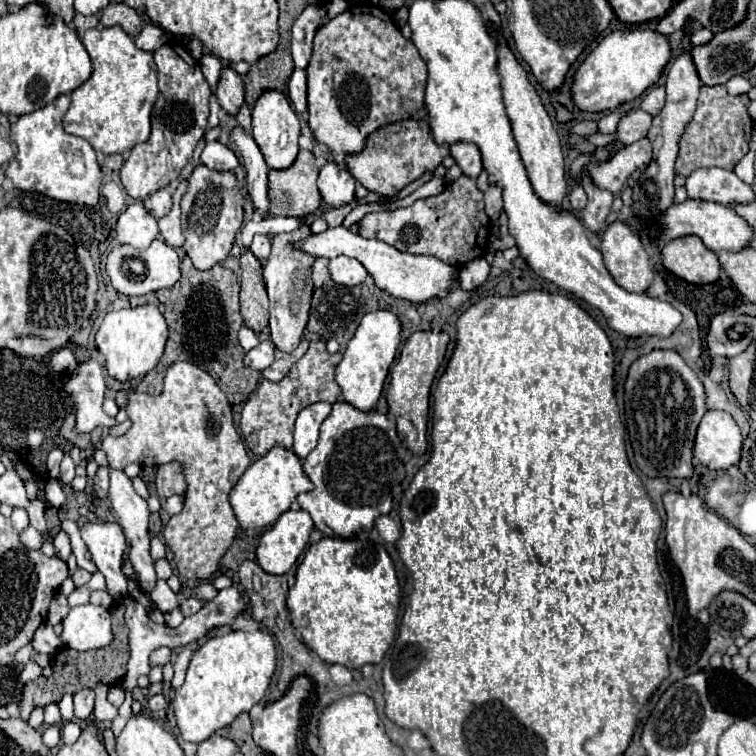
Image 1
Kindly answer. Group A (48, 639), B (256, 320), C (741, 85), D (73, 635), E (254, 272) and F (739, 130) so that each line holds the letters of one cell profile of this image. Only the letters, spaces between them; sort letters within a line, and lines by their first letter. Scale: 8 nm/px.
A
B E
C
D
F

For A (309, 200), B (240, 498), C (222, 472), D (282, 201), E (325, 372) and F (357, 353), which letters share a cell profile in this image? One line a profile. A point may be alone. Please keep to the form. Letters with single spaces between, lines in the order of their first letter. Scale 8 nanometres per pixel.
A D
B
C
E
F

